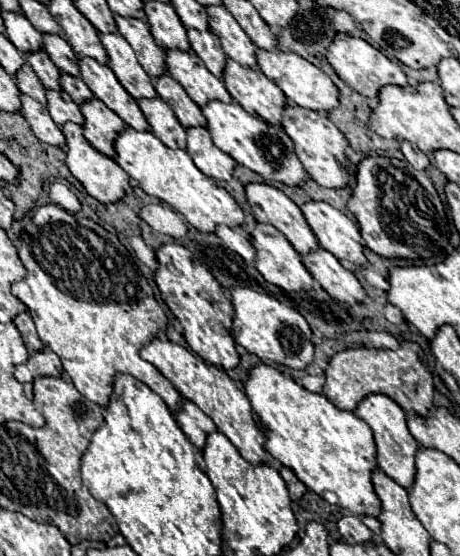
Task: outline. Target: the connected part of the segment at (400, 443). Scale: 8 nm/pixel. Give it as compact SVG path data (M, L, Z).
M371 394L355 408L353 414L359 416L361 420L365 420L373 430L373 436L375 436L375 442L377 442L379 468L389 478L393 478L399 486L403 486L405 490L411 490L411 486L415 482L415 452L417 452L419 444L407 428L405 410L385 394Z

